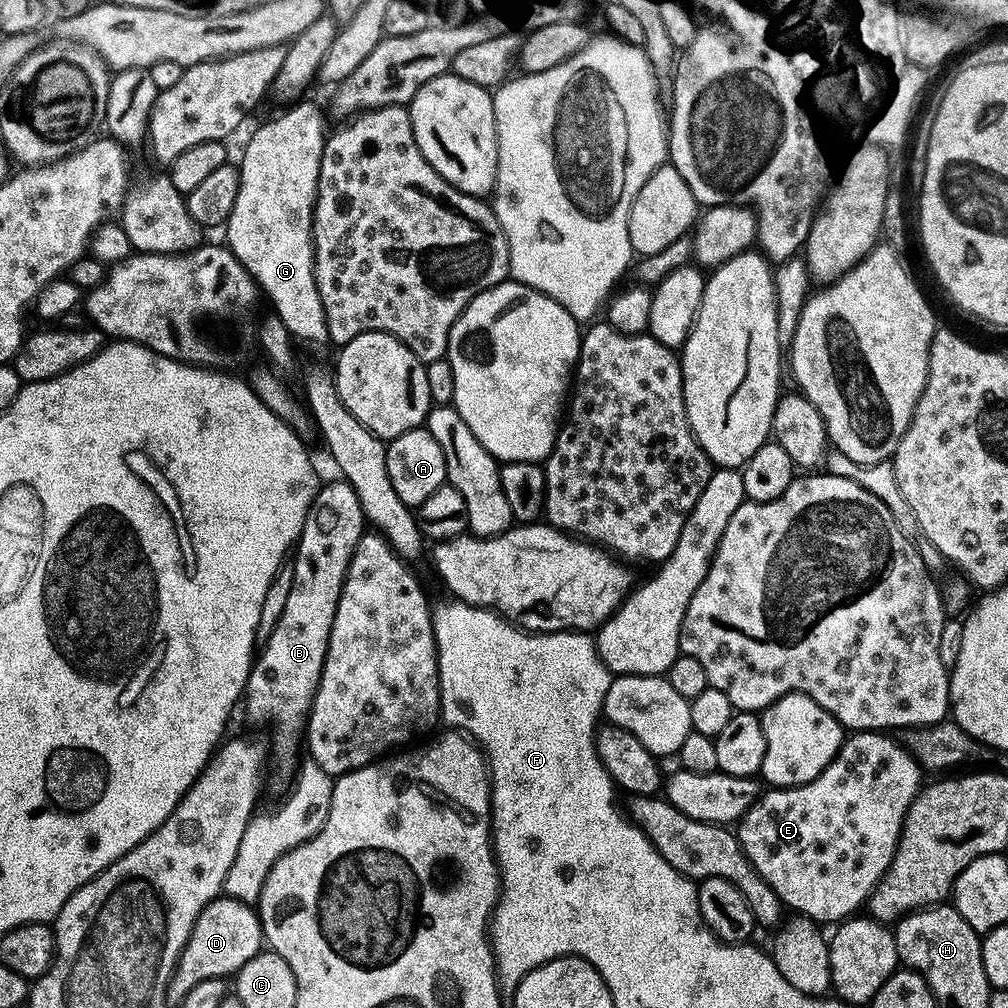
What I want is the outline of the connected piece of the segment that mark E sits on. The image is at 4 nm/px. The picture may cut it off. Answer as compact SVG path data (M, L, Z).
M883 731L852 732L841 744L839 754L829 762L826 770L822 770L822 774L818 774L818 778L814 778L808 784L800 784L796 788L761 791L755 804L745 813L735 829L734 835L737 838L738 846L741 847L742 854L746 856L747 862L750 862L750 866L754 868L759 878L762 878L767 886L770 886L770 890L777 895L780 901L794 905L801 916L807 916L808 919L816 921L817 925L825 926L824 924L832 923L835 925L837 922L843 922L853 914L859 913L856 912L859 908L861 911L867 905L869 896L872 895L878 882L886 874L886 870L894 858L896 847L900 841L900 831L904 829L904 819L908 817L908 808L921 790L922 769L919 761L901 744L899 739L891 740L888 736L891 735L885 734Z

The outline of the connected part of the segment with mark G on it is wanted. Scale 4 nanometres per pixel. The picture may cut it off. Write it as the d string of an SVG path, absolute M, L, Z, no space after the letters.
M295 118L281 124L279 128L259 133L260 137L253 142L252 149L248 152L248 160L246 159L246 186L242 190L242 198L232 219L227 221L226 229L228 228L228 236L236 247L235 255L243 261L245 270L261 288L263 295L268 296L273 304L273 311L279 316L291 337L323 345L327 343L328 338L314 278L316 262L310 251L308 228L309 205L314 200L316 171L320 165L322 148L318 143L317 125L311 119L306 119Z

